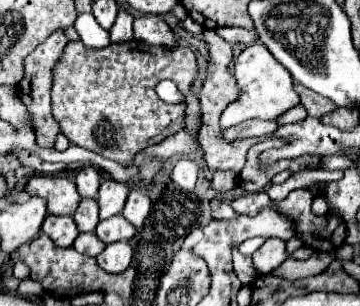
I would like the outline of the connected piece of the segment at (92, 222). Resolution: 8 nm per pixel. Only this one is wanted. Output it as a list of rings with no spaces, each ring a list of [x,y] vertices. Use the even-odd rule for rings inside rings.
[[[81,199],[73,221],[77,223],[79,231],[95,231],[99,223],[99,205],[95,199]]]

